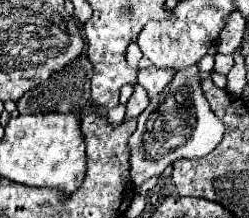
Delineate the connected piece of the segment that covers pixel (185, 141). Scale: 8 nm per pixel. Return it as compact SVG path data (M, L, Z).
M197 64L177 70L173 80L151 98L145 112L137 118L137 130L129 138L131 146L131 178L135 186L141 186L147 178L159 176L165 166L179 158L203 158L221 142L225 126L213 114L207 98L201 90L201 76Z

